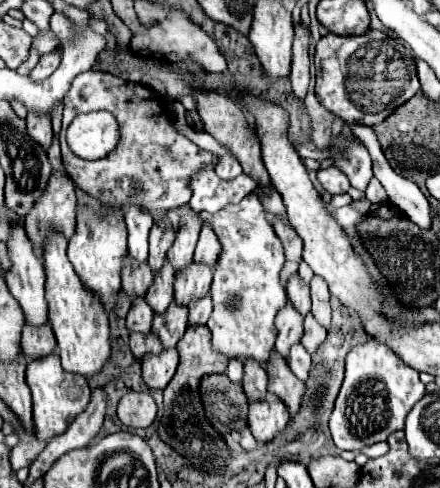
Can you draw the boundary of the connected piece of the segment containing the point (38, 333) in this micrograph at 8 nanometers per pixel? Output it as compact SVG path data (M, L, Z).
M23 327L23 339L21 339L21 349L27 361L43 359L49 357L51 351L55 351L55 335L51 327Z

